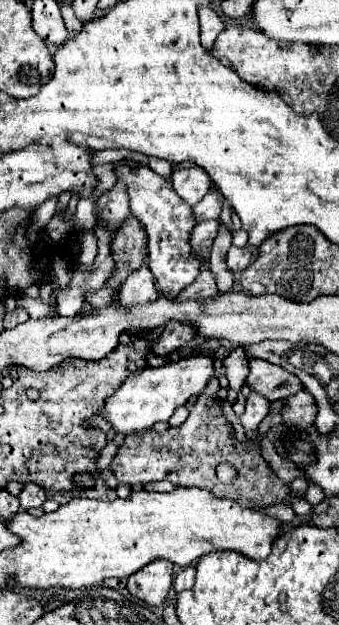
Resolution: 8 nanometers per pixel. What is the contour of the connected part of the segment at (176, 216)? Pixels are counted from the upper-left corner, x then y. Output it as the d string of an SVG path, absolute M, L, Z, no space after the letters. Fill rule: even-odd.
M120 159L114 161L114 173L126 183L132 215L144 225L148 233L148 267L154 273L162 295L166 299L174 299L186 285L190 285L190 281L194 281L194 275L198 275L200 259L192 253L188 243L190 231L196 225L192 219L192 209L190 205L182 203L182 199L178 199L170 179L160 177L150 167L140 163L138 167L132 167L126 159Z

